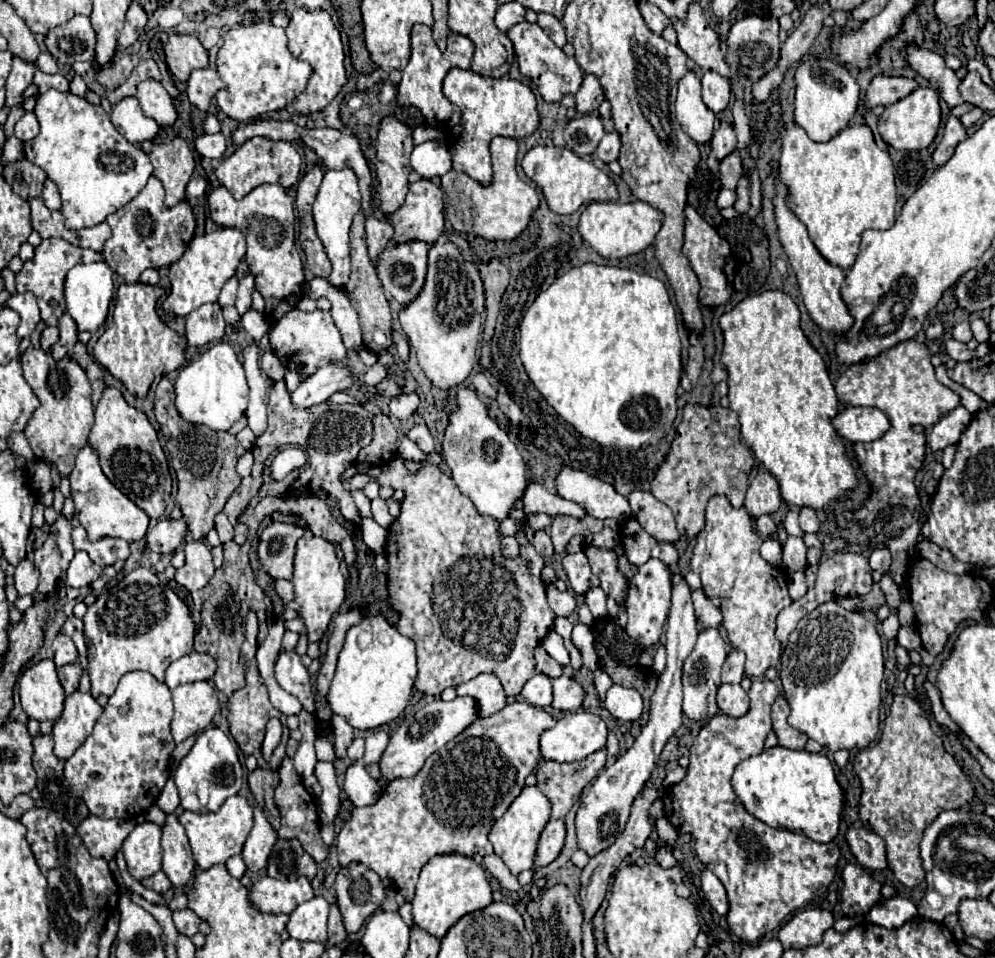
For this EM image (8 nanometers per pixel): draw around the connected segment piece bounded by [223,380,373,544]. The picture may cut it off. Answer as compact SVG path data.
M277 382L269 394L269 404L267 404L267 412L269 412L269 426L267 430L257 438L257 442L253 444L251 452L255 456L255 464L251 470L249 478L243 478L239 488L229 496L223 512L227 514L229 522L235 528L235 542L243 544L247 540L249 529L246 525L238 522L239 514L247 508L249 500L257 494L259 490L259 482L263 482L263 464L269 458L271 452L275 452L279 446L283 444L299 444L305 448L307 456L309 456L309 466L307 472L301 474L301 480L295 482L295 496L305 496L305 492L315 492L317 488L323 488L325 492L329 492L331 496L335 496L339 500L339 508L341 514L349 520L349 522L359 522L359 510L353 504L353 498L349 494L349 490L343 488L341 482L341 474L345 468L353 466L357 460L357 454L361 448L365 448L371 442L373 436L373 426L371 426L371 418L367 414L367 410L361 404L343 404L343 406L331 406L327 402L305 408L305 410L297 410L291 404L289 392L285 388L285 382Z

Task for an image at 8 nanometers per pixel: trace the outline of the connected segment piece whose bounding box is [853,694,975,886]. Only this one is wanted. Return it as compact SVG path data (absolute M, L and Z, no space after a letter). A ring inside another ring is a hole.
M907 694L893 698L881 738L857 752L853 768L863 786L859 804L863 824L869 824L885 840L887 862L895 878L905 886L917 886L925 878L919 856L923 830L943 810L957 810L973 800L975 788L969 776L943 748L943 740L931 730L929 718L919 702Z

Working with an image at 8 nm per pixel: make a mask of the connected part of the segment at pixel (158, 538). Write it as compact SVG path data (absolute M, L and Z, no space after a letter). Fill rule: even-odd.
M163 518L155 524L151 532L147 532L145 538L153 552L171 554L181 546L181 542L185 540L185 534L187 534L187 522L183 518L181 520Z

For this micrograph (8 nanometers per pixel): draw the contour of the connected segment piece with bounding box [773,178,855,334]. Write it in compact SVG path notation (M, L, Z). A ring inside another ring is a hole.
M775 178L775 192L777 192L777 198L773 200L775 204L775 214L777 214L777 226L779 226L779 240L789 256L789 262L791 262L791 268L797 276L797 282L799 282L799 292L803 296L803 302L805 302L805 308L809 312L809 316L813 318L813 322L823 328L825 332L829 334L845 334L853 324L855 324L855 318L851 316L847 304L843 302L841 298L841 284L845 280L845 272L835 266L835 264L829 264L821 252L815 248L815 244L811 242L809 234L807 234L807 228L797 220L797 216L793 216L793 212L789 212L789 208L785 206L785 186Z

